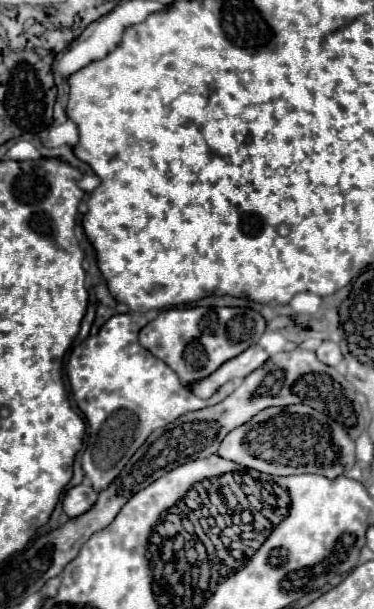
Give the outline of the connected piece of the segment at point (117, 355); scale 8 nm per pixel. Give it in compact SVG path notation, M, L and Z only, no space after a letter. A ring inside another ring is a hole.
M140 312L116 314L100 328L100 332L96 336L88 336L82 344L78 344L70 352L70 358L66 364L68 380L70 380L70 386L74 388L74 392L72 392L74 400L76 400L78 408L84 412L88 426L90 426L88 444L82 454L82 468L84 468L84 474L86 474L90 486L96 492L102 492L102 488L108 488L114 482L114 478L120 474L120 470L128 464L128 460L134 456L134 452L146 442L146 438L156 428L162 428L162 426L174 422L176 418L180 418L186 412L202 410L206 406L214 406L214 404L222 402L240 384L240 380L226 382L210 400L202 400L202 398L194 396L188 388L184 388L180 384L176 372L168 364L164 364L162 360L158 360L156 356L152 356L138 344L138 332L146 324L148 324L148 320Z

